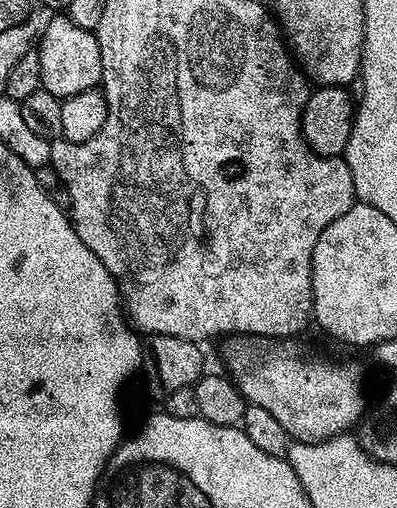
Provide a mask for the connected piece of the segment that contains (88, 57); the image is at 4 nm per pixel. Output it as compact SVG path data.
M60 16L46 23L37 42L41 56L41 87L53 96L64 99L77 92L94 90L105 78L105 50L99 44L98 33L77 28L73 20Z

